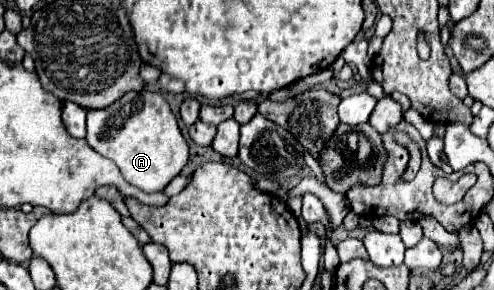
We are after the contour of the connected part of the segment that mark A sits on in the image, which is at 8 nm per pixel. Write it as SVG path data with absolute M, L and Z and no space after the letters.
M129 92L109 108L87 110L87 142L101 156L113 160L123 178L143 192L161 192L183 170L189 146L181 136L175 114L159 92Z

